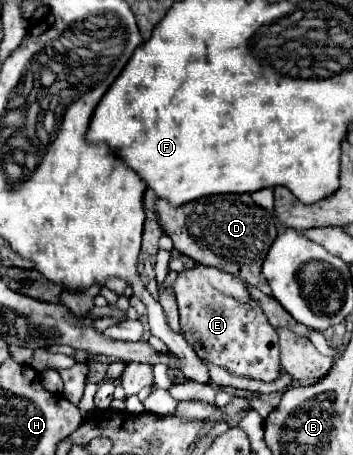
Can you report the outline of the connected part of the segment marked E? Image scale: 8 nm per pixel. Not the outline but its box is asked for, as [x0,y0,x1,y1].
[174,264,280,382]

